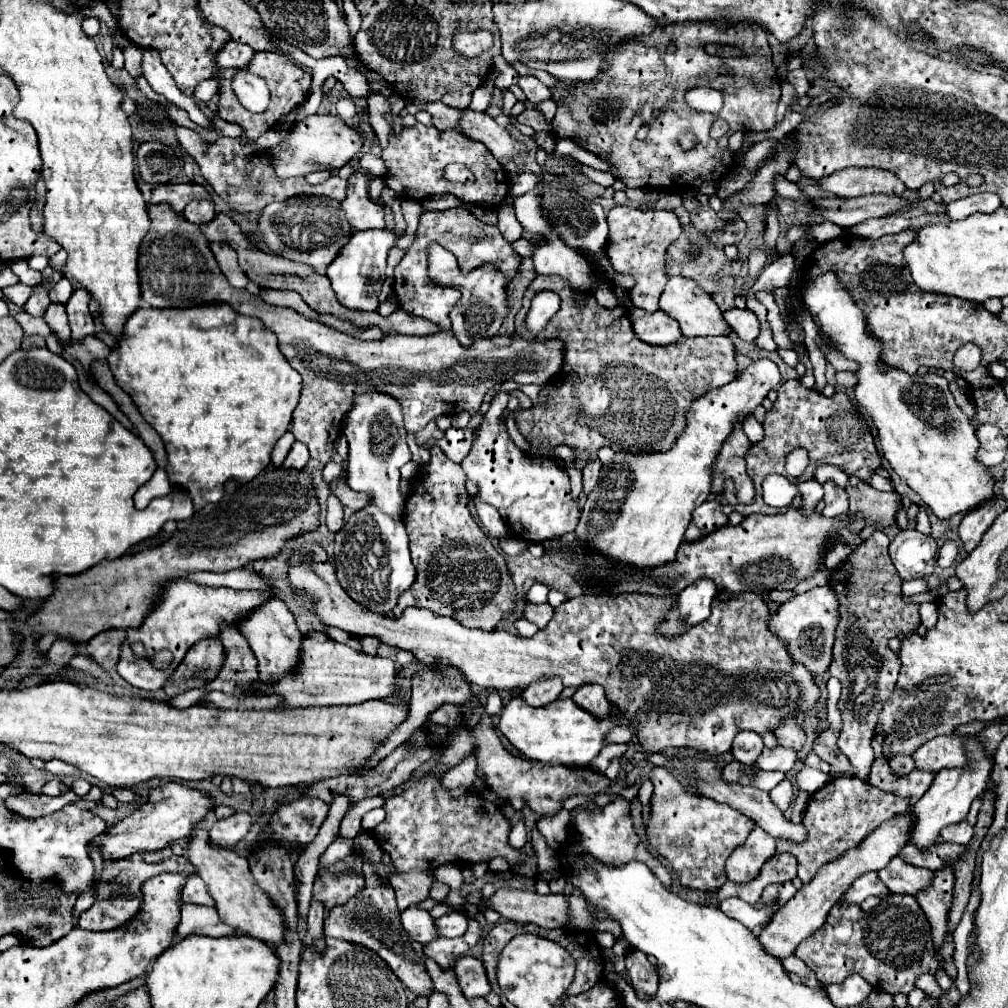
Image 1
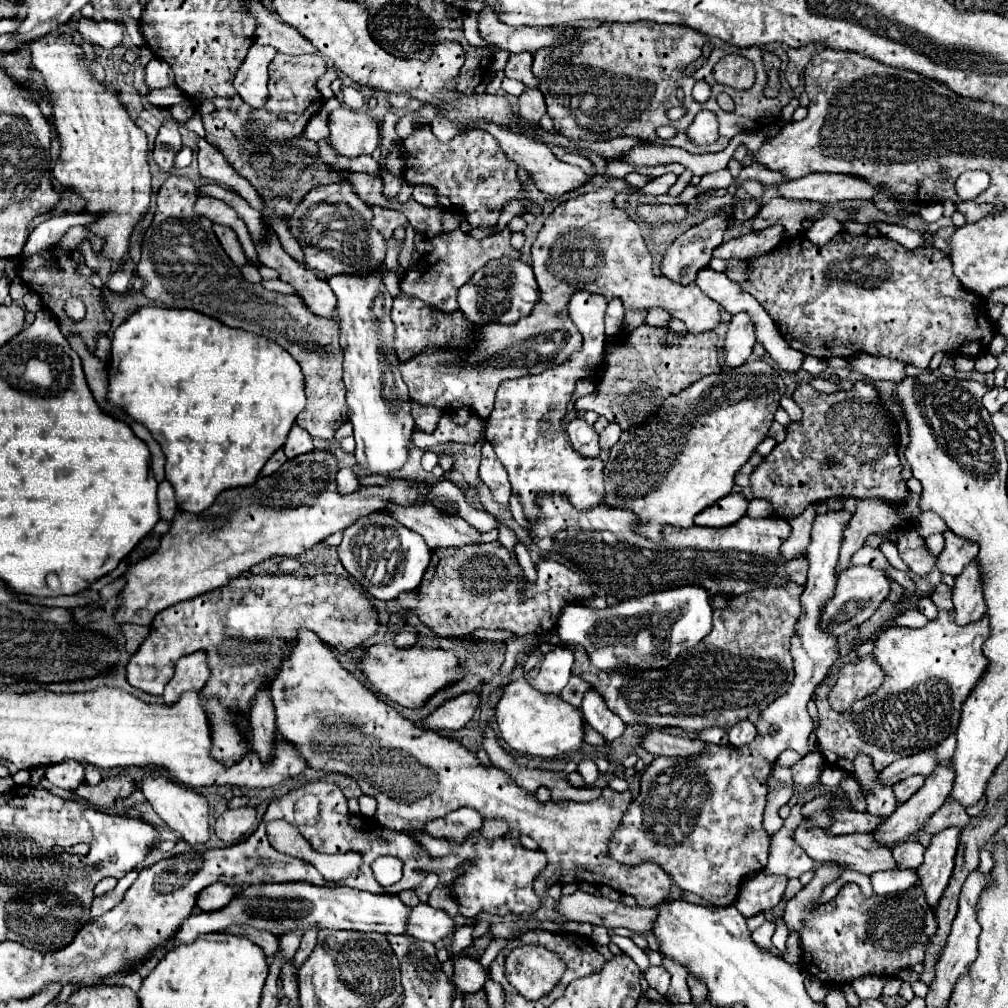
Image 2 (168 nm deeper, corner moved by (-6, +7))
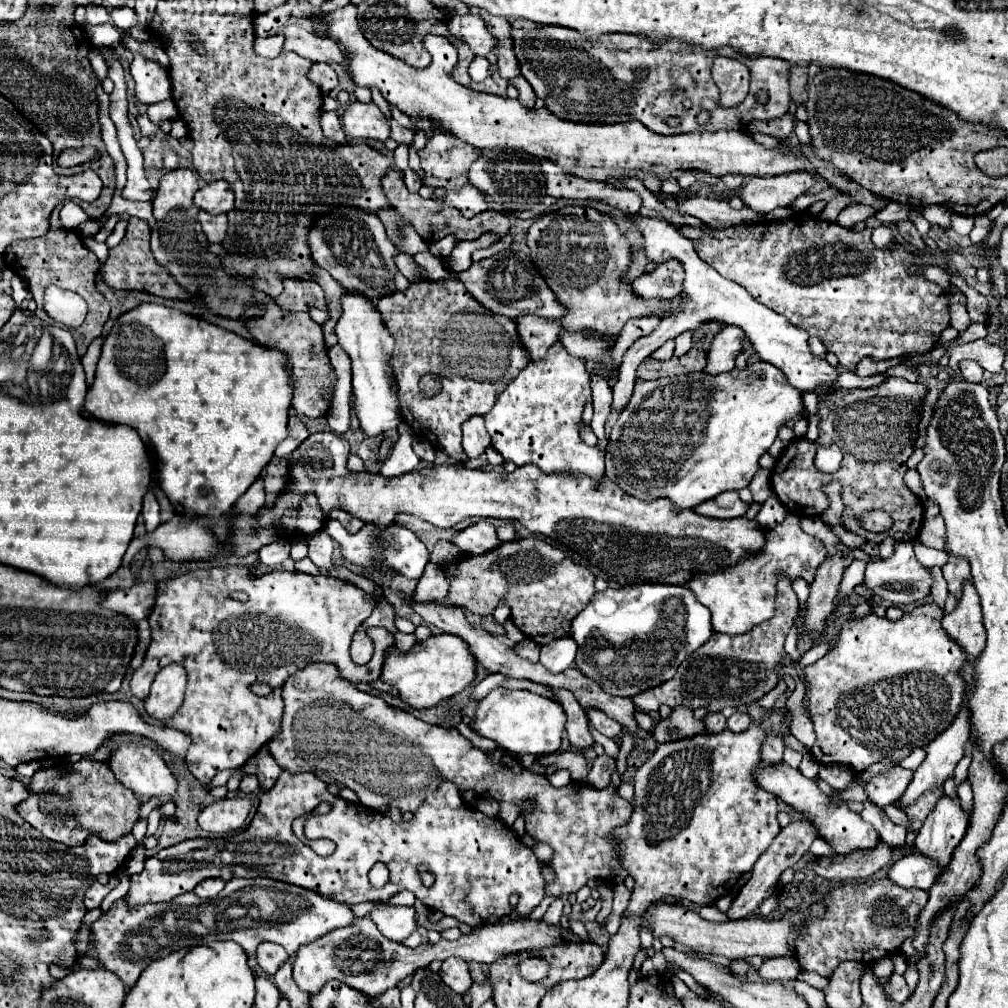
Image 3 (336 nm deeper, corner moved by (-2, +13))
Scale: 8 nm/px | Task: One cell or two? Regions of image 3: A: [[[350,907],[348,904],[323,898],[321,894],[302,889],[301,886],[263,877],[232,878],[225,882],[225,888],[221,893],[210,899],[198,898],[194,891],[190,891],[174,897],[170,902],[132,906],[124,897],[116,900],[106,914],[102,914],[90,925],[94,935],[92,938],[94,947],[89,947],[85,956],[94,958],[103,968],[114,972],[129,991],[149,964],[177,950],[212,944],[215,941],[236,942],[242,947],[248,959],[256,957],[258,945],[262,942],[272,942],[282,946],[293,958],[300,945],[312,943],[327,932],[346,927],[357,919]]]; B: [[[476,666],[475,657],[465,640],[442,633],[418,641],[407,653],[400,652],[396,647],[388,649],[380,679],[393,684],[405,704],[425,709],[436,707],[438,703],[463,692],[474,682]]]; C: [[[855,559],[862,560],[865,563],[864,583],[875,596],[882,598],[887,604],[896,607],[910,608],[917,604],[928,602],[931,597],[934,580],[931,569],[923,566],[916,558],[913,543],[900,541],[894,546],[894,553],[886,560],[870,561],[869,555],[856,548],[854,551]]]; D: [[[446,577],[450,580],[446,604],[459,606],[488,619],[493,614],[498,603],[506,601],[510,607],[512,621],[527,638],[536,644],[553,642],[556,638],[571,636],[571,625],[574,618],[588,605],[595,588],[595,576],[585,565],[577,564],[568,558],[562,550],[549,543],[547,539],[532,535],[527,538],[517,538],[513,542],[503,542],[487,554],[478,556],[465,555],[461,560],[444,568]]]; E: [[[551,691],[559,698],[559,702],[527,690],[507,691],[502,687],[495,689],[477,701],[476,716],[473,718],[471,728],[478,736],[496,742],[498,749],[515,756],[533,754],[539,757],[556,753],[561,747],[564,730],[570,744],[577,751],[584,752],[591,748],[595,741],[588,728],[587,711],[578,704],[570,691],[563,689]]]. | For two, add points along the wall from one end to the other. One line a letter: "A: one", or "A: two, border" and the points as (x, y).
A: one
B: one
C: one
D: one
E: two, border (559, 702), (566, 718), (565, 729)

